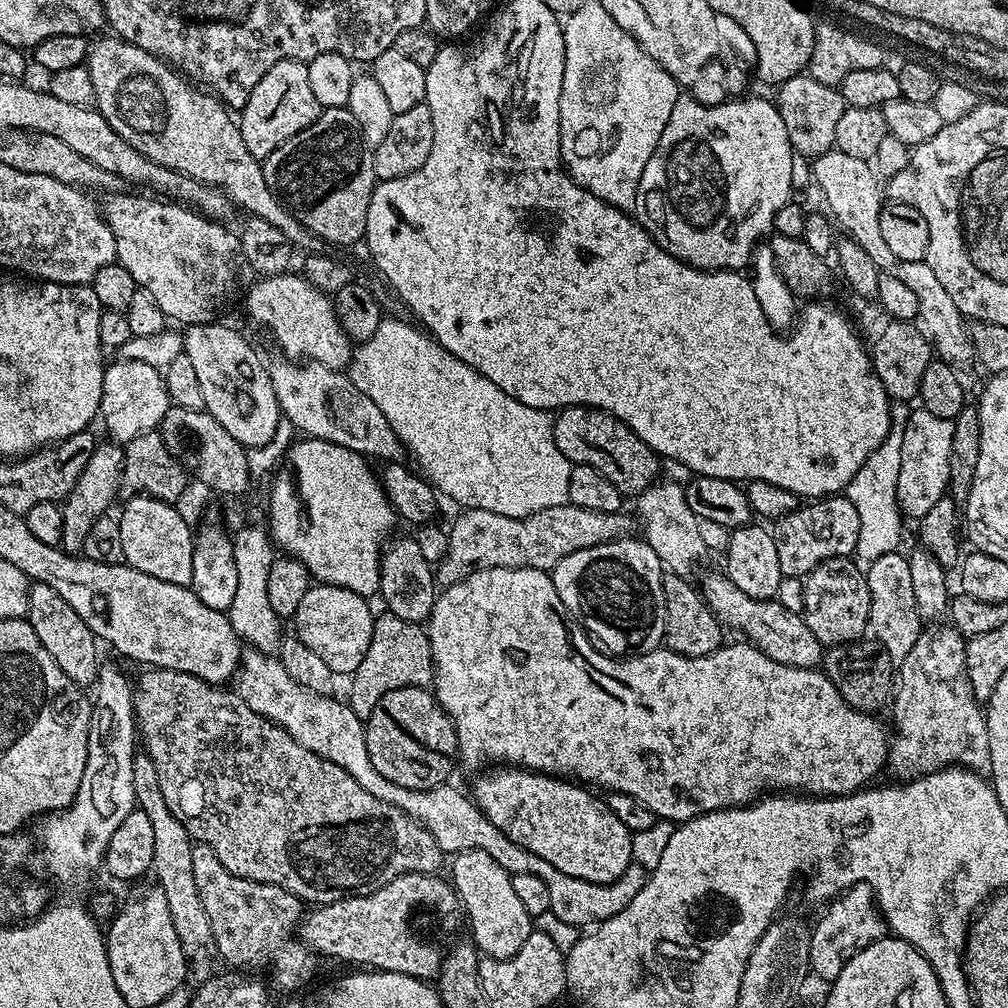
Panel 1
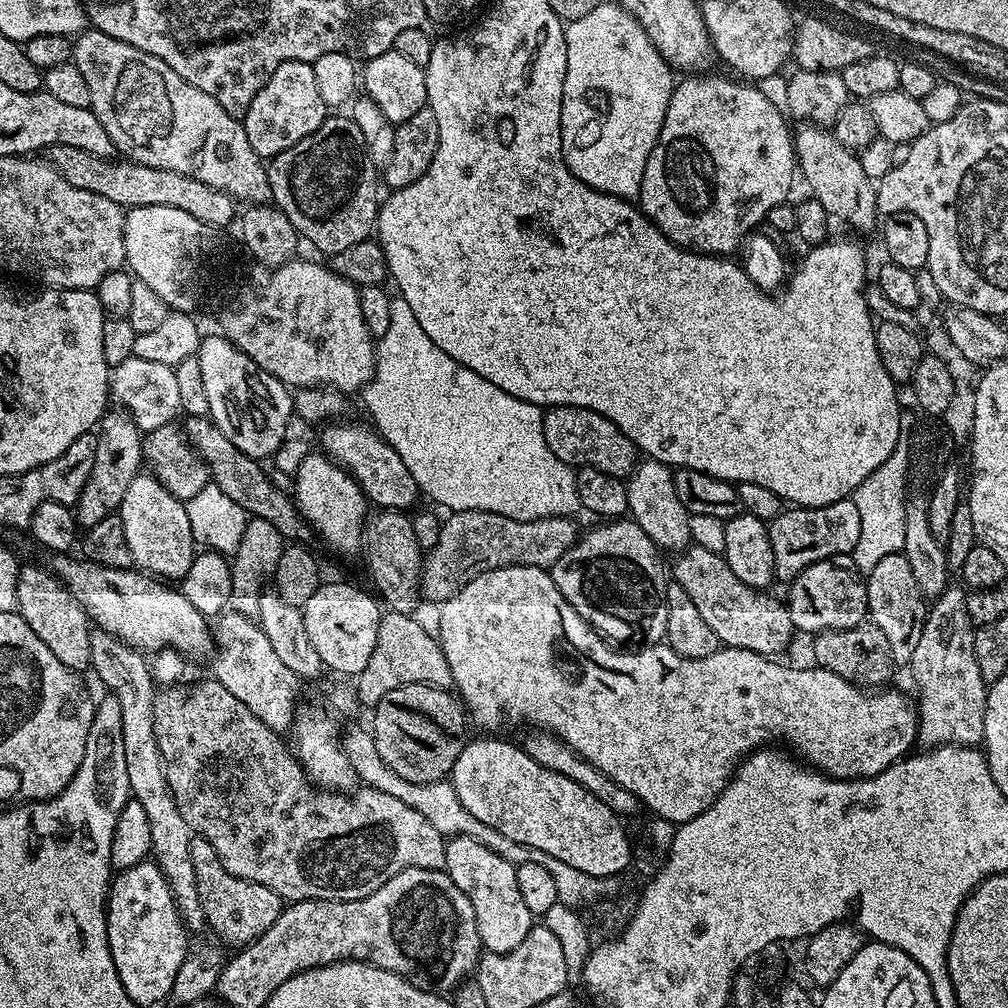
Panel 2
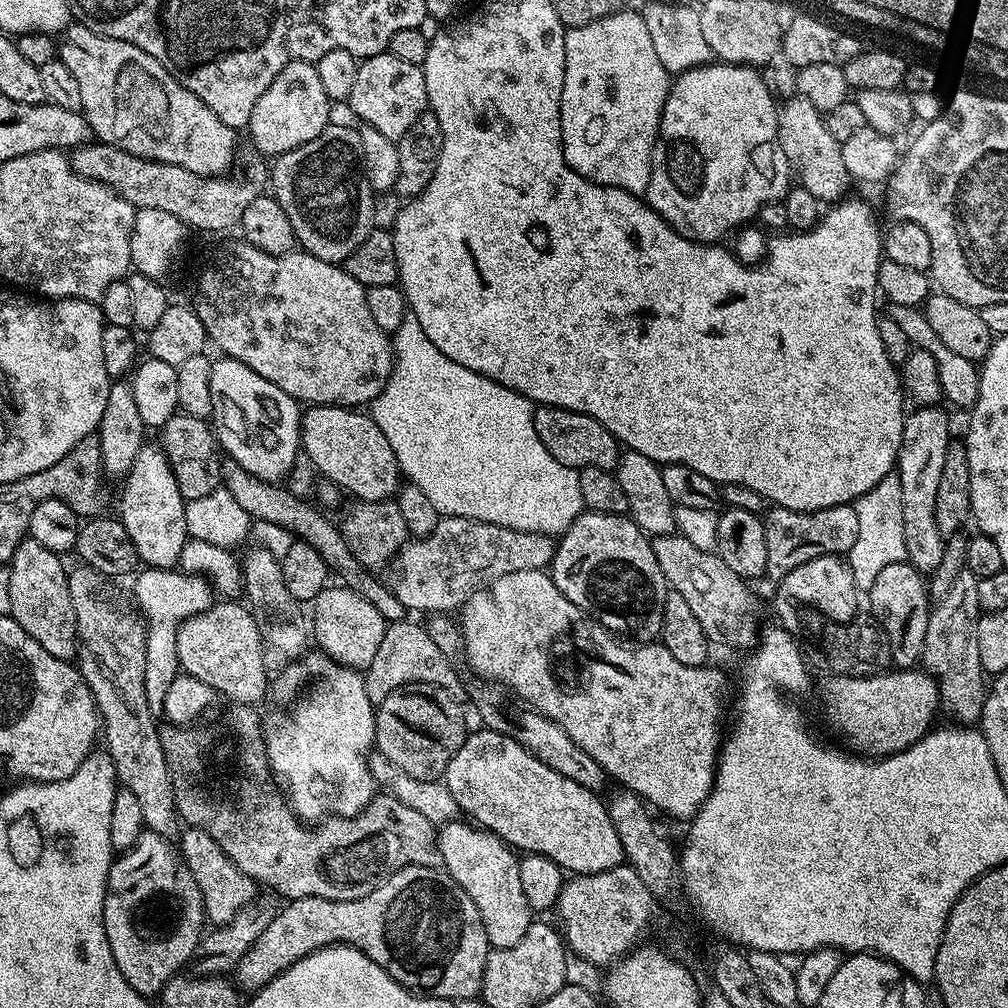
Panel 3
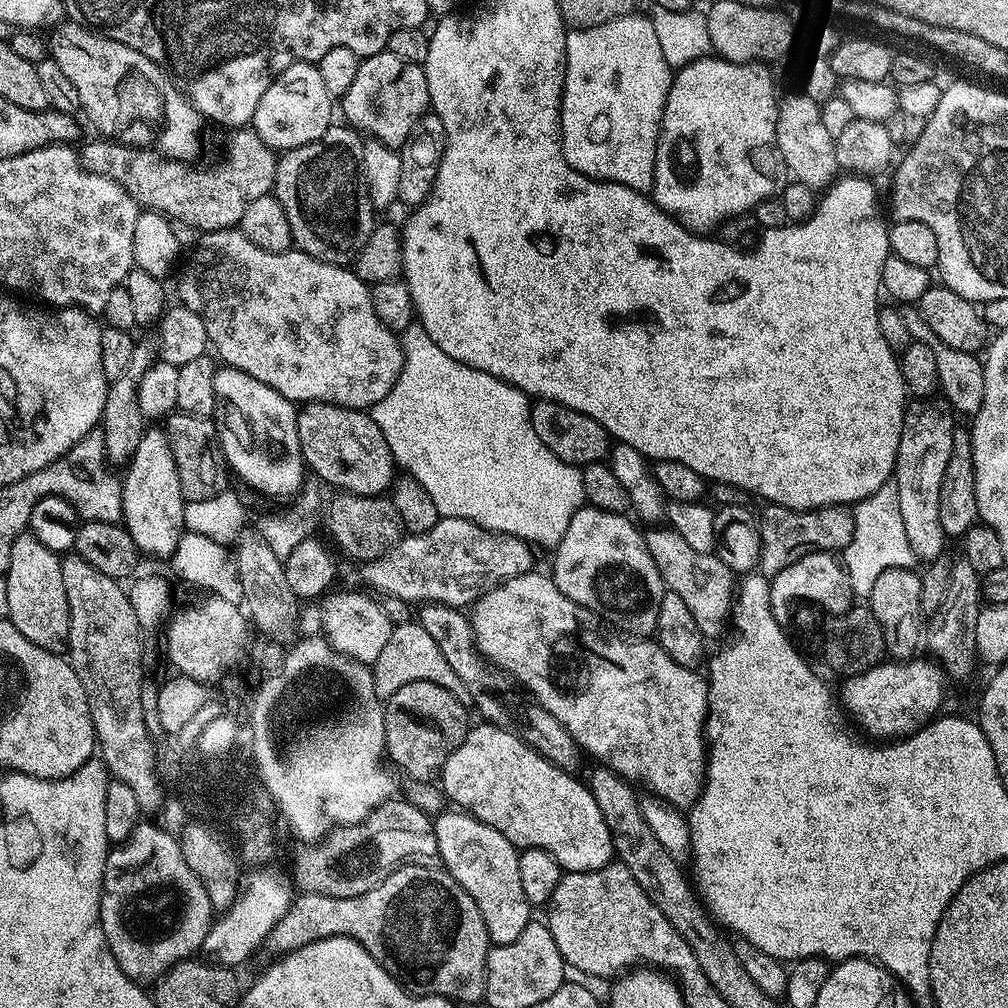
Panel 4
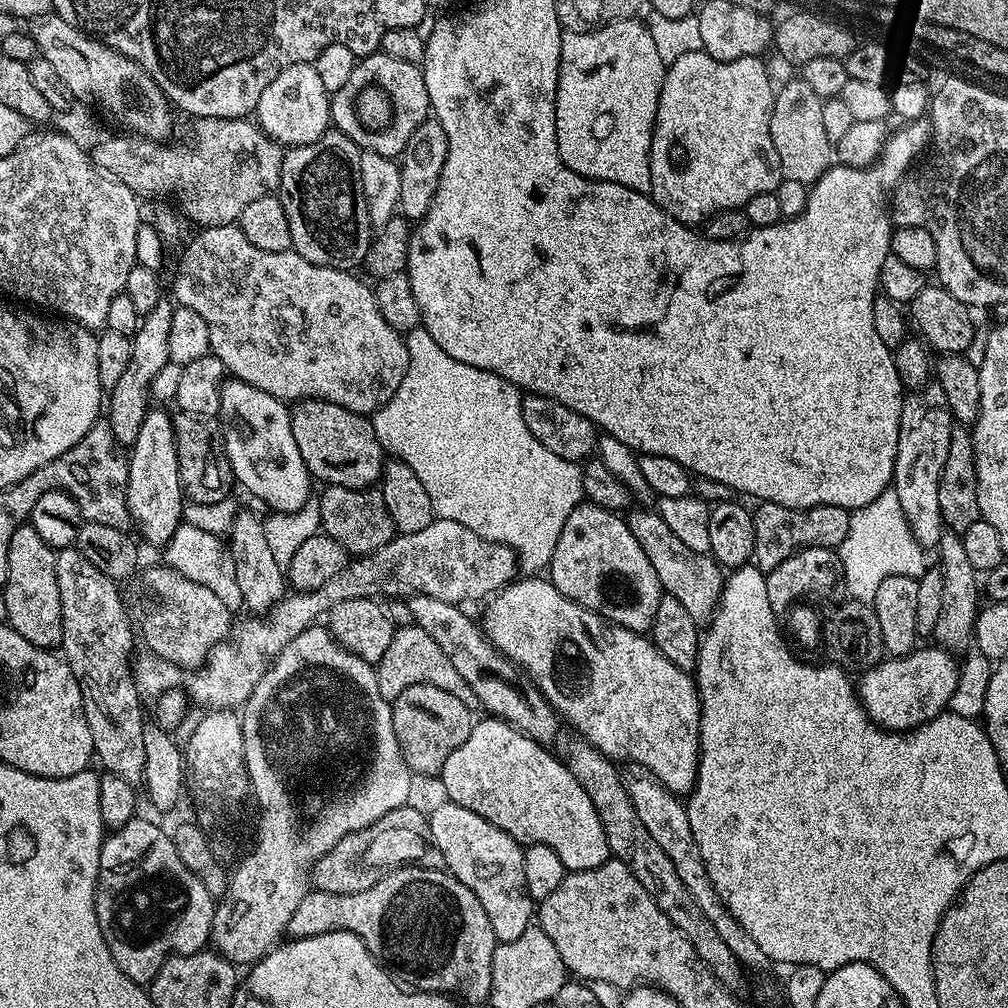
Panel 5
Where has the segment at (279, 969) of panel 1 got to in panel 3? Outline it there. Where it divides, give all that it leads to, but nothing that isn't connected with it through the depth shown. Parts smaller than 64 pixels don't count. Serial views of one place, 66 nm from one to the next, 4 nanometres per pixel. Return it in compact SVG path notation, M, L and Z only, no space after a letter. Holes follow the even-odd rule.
M191 826L185 827L178 836L178 850L182 855L184 865L188 867L194 878L194 882L198 882L198 890L202 894L204 902L205 917L211 923L213 920L213 925L229 924L235 916L240 915L251 905L248 903L255 898L256 891L258 891L256 881L251 880L246 874L242 874L242 870L238 870L238 866L234 866L234 862L230 862L230 858L222 850L222 846L218 846L218 842L214 842L214 838L210 838L210 834L206 834L206 830Z

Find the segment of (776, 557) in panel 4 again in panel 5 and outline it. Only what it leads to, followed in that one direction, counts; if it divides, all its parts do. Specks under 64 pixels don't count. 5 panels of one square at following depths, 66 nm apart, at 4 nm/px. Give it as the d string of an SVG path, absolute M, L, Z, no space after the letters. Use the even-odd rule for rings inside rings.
M763 502L755 505L752 512L754 522L754 550L752 560L755 567L767 574L774 566L782 566L786 558L803 548L839 549L840 543L850 530L852 512L842 506L826 506L819 504L813 508L787 508L777 504Z

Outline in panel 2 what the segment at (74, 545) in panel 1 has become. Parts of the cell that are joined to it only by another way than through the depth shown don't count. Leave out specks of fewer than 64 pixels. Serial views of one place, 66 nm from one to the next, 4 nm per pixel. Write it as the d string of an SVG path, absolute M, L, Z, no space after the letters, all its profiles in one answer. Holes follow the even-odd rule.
M105 411L99 422L98 431L95 433L94 466L91 467L90 478L86 478L86 486L82 486L82 494L74 505L76 527L80 530L87 530L94 526L94 522L102 522L102 518L113 515L119 509L122 498L126 498L130 482L134 482L142 468L140 427L132 421L127 412L112 411Z

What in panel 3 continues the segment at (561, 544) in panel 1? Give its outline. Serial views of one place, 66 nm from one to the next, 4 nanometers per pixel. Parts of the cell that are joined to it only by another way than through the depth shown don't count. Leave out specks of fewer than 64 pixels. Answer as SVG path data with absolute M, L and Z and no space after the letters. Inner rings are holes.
M445 516L434 526L429 536L422 536L405 543L394 561L396 574L390 579L398 602L406 610L412 608L423 614L452 614L486 584L492 584L506 574L518 570L544 570L551 565L557 541L541 532L519 532L490 522L478 522L461 516Z

